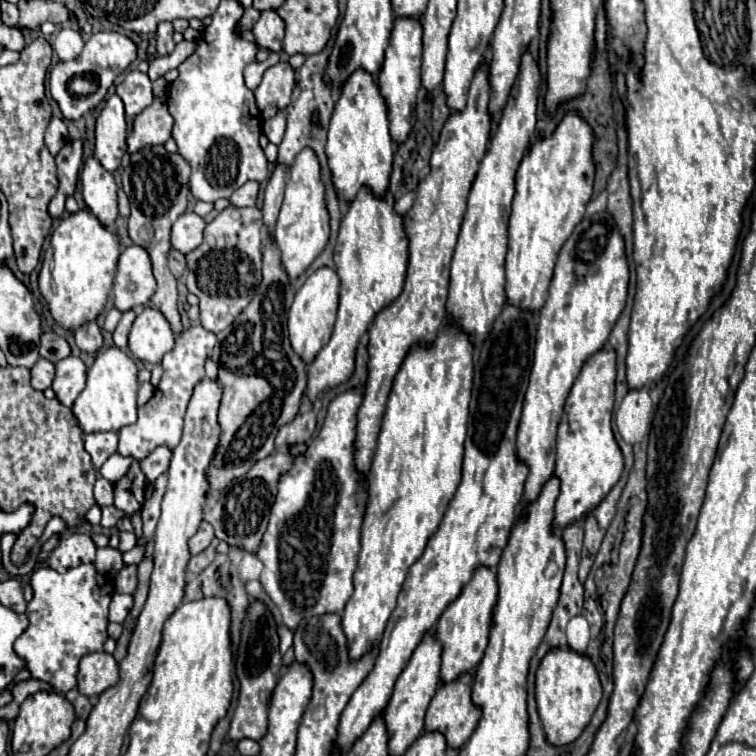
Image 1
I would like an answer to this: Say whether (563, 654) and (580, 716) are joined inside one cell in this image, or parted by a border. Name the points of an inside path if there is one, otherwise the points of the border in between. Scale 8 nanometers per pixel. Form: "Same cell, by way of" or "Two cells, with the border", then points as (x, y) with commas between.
Same cell, by way of (571, 671), (586, 691)

